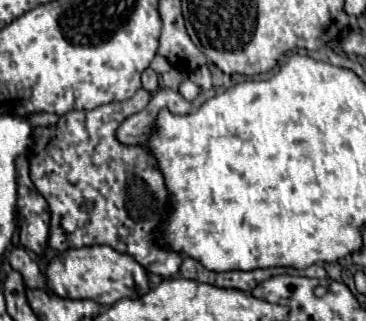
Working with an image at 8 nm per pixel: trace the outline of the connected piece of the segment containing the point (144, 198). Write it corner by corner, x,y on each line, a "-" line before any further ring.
138,89
134,97
130,97
128,101
112,101
92,111
70,111
64,113
52,127
36,127
34,129
36,141
30,155
30,179
50,207
52,219
50,219
48,247
56,251
66,251
72,247
78,249
102,243
116,249
118,253
132,255
148,273
160,277
174,277
180,269
180,255
156,243
158,223
162,223
170,207
164,177
156,169
152,155
144,153
142,147
138,145
124,147
116,143
116,127
122,123
122,119
142,111
148,105
148,101
150,91

